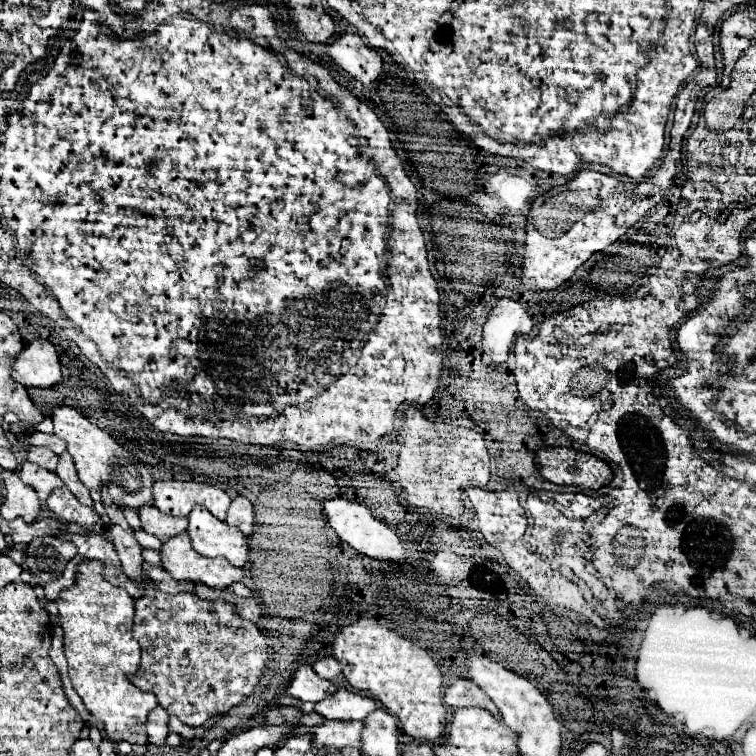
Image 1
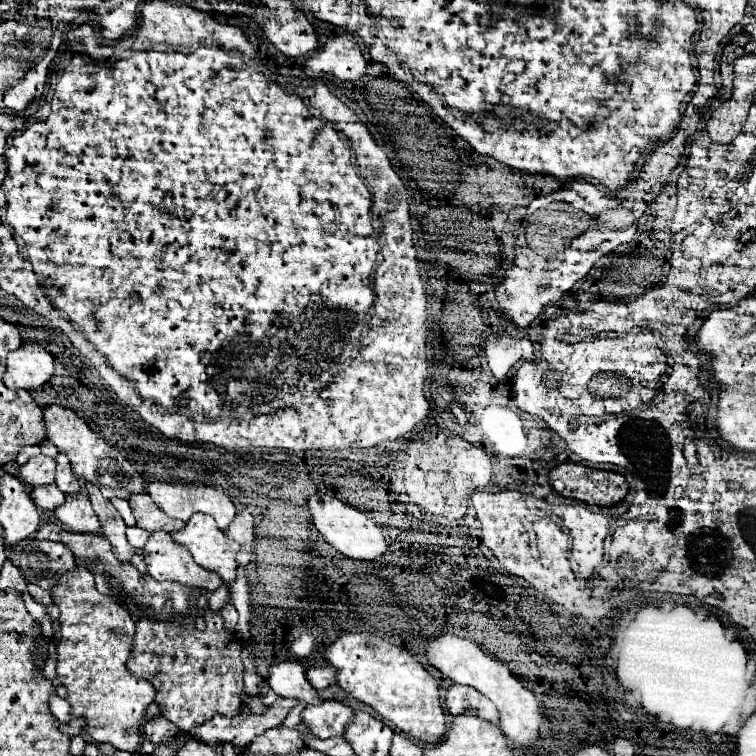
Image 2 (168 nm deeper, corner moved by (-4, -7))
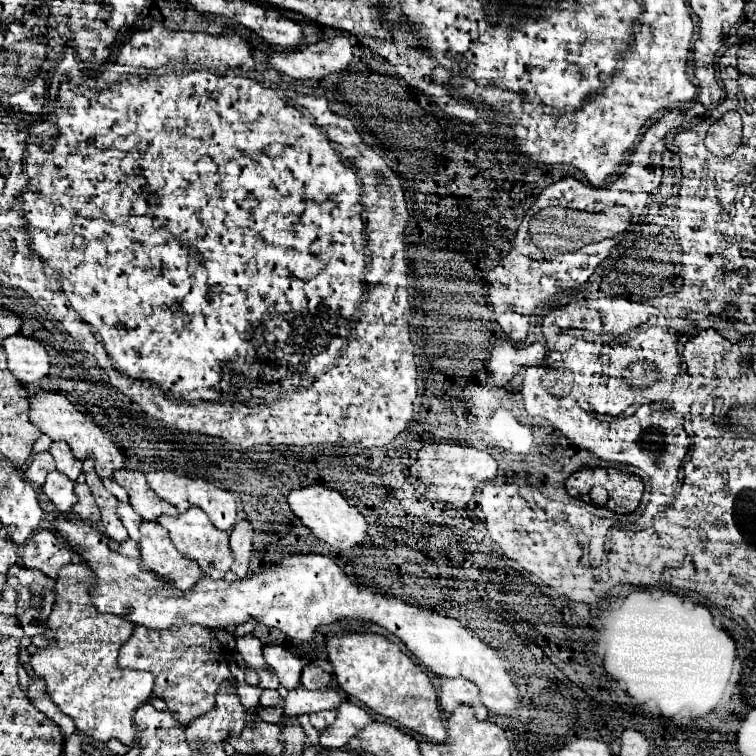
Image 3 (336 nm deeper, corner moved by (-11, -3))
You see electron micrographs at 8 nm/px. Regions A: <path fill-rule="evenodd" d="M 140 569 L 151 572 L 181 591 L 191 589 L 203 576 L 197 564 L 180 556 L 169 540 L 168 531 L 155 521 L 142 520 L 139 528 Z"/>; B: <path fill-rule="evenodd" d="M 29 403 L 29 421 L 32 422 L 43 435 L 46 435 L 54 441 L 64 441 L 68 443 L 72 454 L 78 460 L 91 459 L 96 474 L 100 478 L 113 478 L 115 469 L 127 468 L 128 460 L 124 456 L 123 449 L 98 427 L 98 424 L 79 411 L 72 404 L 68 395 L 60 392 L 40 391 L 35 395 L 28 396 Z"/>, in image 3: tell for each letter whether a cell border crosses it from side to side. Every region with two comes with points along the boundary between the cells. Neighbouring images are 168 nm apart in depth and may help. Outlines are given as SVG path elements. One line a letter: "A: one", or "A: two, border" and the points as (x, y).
A: one
B: one

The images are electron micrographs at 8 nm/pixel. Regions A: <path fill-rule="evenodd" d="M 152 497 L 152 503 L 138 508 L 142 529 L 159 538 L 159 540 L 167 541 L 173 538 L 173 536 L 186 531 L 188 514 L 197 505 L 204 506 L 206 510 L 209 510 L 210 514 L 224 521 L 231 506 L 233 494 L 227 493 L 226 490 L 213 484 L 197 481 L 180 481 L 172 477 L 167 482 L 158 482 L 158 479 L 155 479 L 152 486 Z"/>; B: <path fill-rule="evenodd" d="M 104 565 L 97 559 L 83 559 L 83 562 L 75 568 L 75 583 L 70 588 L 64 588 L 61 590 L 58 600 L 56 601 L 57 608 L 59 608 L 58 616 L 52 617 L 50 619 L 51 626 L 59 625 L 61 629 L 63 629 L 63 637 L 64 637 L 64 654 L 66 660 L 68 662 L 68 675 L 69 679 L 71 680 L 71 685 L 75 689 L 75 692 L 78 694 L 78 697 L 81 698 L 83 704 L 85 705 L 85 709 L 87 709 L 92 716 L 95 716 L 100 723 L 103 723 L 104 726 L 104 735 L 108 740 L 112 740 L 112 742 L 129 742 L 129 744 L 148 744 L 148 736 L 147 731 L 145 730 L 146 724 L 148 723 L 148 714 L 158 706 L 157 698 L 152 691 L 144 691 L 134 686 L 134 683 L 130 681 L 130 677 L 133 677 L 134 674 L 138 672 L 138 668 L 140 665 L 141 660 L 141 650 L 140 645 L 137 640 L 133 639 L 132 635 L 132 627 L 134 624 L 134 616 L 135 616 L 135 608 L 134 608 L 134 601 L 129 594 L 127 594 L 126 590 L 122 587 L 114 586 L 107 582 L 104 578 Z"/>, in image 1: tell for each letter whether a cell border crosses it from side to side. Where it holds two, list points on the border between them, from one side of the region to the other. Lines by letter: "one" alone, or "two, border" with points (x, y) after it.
A: two, border (152, 503), (166, 513), (187, 517)
B: one

